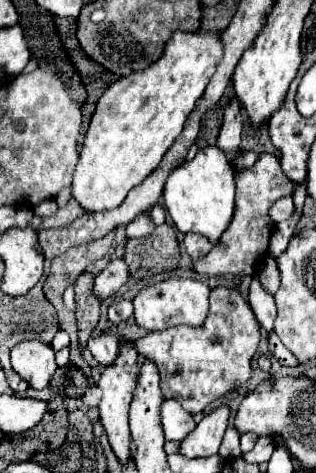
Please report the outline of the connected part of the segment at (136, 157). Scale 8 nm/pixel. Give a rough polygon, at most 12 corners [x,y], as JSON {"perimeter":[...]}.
{"perimeter":[[175,31],[99,97],[71,185],[117,207],[161,163],[221,57]]}

